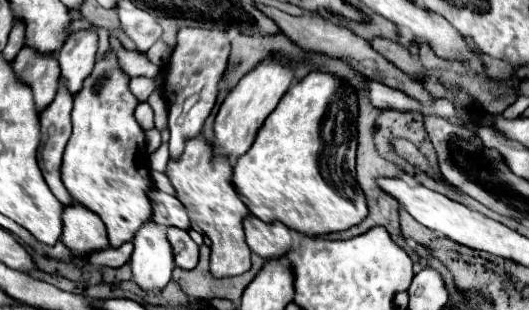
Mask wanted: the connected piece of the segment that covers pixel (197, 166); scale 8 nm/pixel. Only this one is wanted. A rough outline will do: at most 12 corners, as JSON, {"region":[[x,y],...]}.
{"region":[[190,139],[168,177],[210,239],[210,273],[250,269],[226,157]]}

